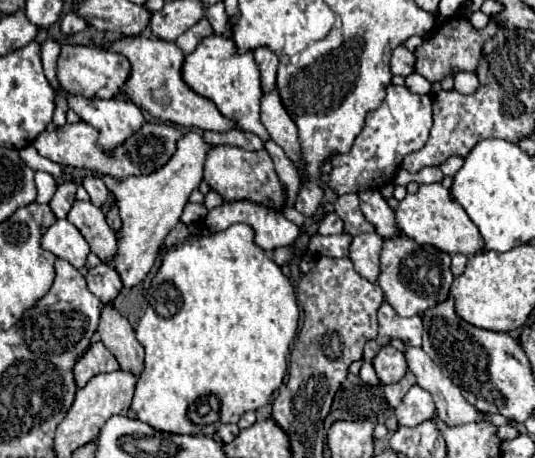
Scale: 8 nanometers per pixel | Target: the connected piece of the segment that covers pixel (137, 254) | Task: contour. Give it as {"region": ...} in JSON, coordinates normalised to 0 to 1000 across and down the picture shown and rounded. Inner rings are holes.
{"region":[[[348,288],[340,306],[333,306],[333,323],[325,341],[280,380],[239,384],[236,393],[213,393],[213,384],[191,384],[202,415],[217,428],[228,502],[221,507],[221,555],[213,563],[213,585],[228,598],[228,616],[236,629],[258,624],[269,603],[280,594],[295,546],[310,520],[310,511],[336,485],[340,459],[363,410],[378,397],[381,345],[396,319],[381,310],[374,288]]]}

